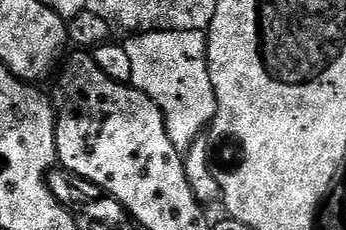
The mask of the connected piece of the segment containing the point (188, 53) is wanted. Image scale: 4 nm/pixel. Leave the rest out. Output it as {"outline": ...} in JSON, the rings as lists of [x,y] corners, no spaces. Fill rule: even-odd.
{"outline":[[[176,29],[148,30],[128,36],[123,44],[132,64],[130,84],[153,99],[166,121],[173,145],[186,153],[218,114],[208,71],[206,34]]]}

